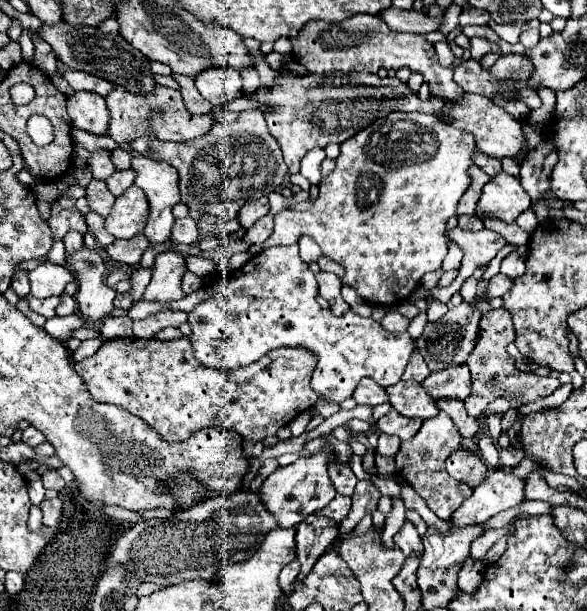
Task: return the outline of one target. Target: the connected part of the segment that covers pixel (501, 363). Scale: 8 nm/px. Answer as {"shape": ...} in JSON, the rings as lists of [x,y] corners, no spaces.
{"shape":[[[500,307],[482,315],[476,347],[472,349],[472,355],[468,355],[468,367],[472,373],[472,395],[468,395],[468,401],[464,401],[468,415],[480,417],[486,411],[486,407],[496,399],[508,399],[514,405],[526,405],[536,399],[548,397],[552,391],[560,387],[558,379],[552,379],[548,375],[540,377],[530,371],[520,371],[514,365],[514,357],[510,357],[506,351],[510,339],[514,339],[514,327],[512,315],[508,315],[508,311]]]}

